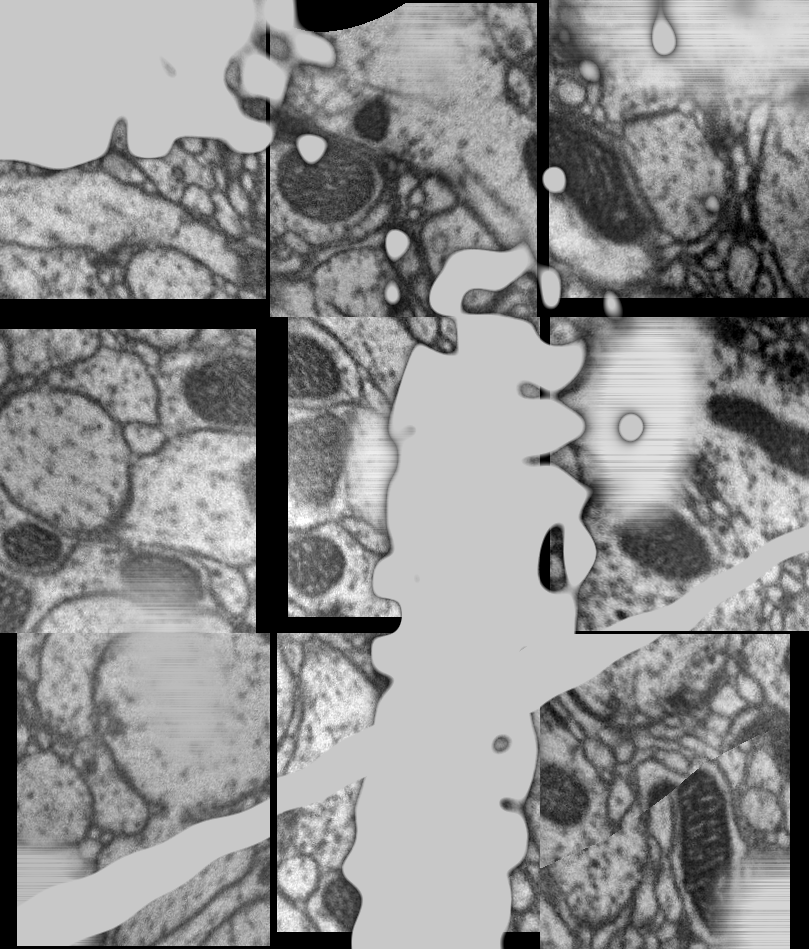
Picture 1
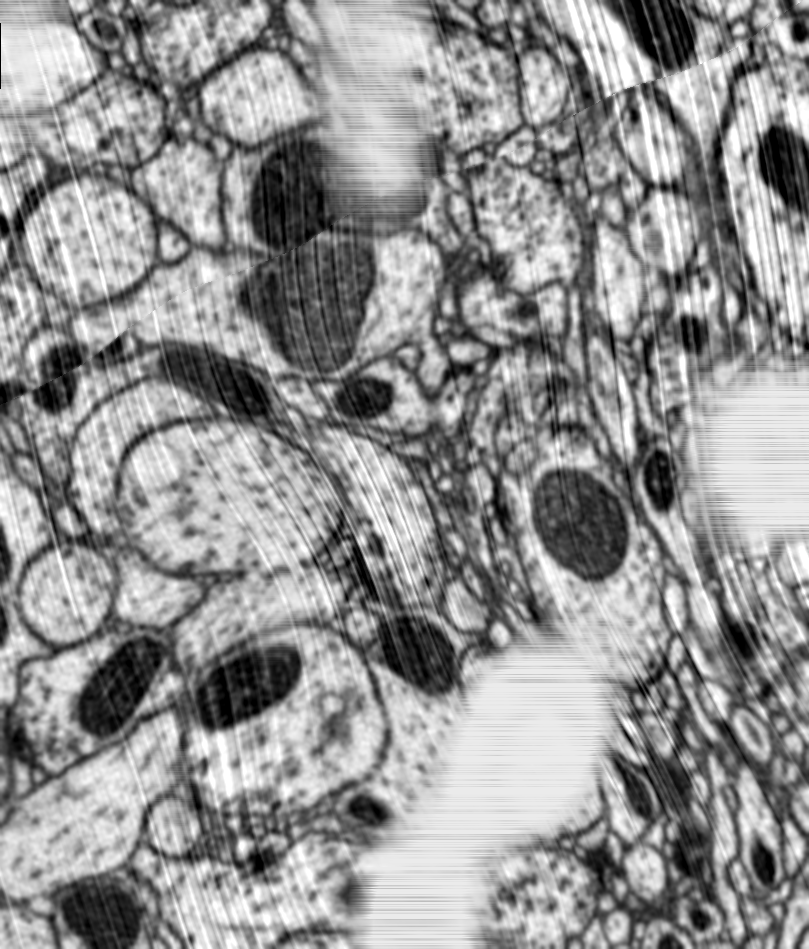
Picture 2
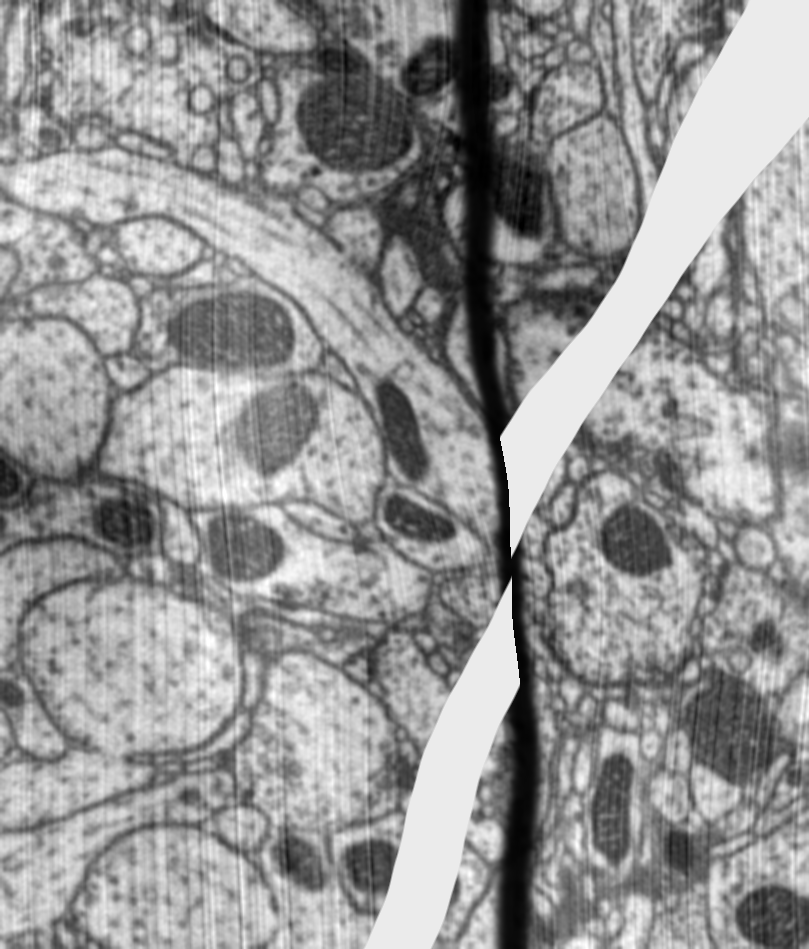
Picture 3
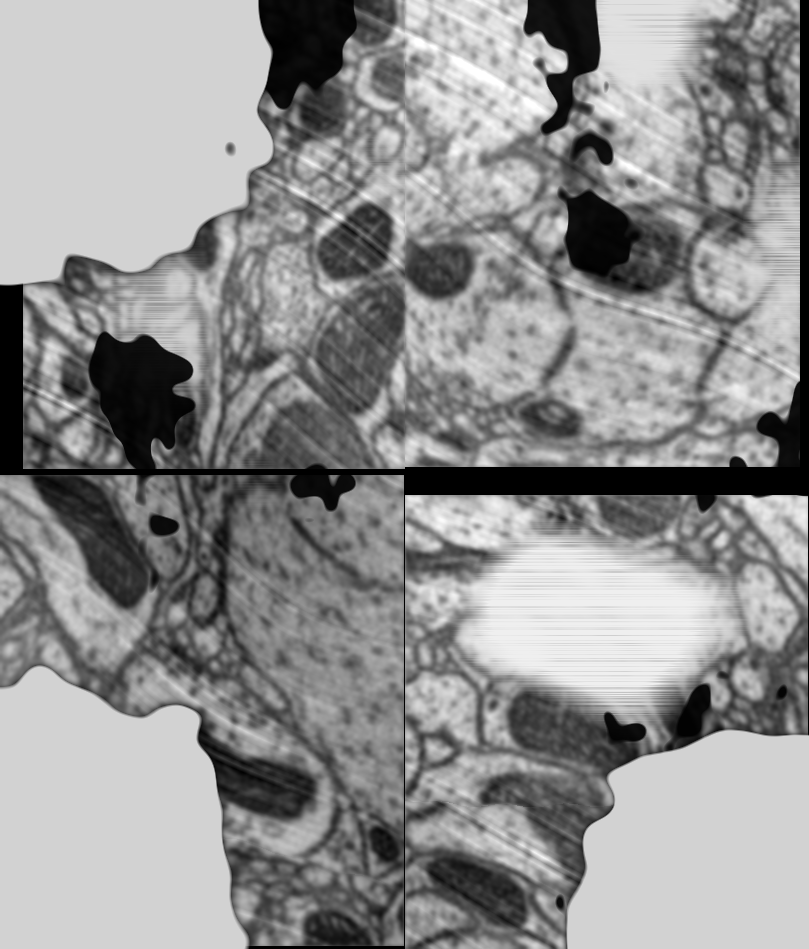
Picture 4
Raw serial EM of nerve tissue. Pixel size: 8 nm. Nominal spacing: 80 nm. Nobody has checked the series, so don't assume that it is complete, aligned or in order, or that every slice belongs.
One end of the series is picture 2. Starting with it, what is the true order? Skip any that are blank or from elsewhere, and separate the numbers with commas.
2, 4, 1, 3

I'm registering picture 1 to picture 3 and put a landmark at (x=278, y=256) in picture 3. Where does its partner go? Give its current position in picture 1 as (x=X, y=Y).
(x=284, y=307)

